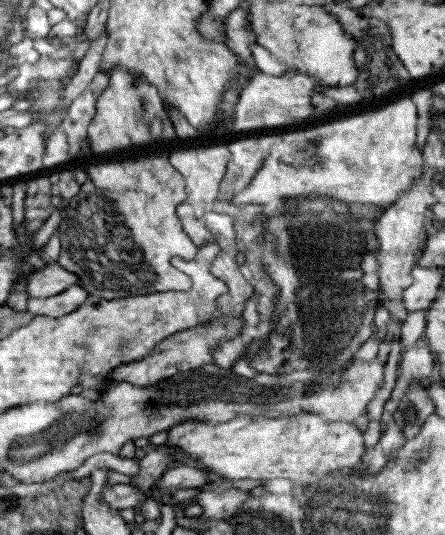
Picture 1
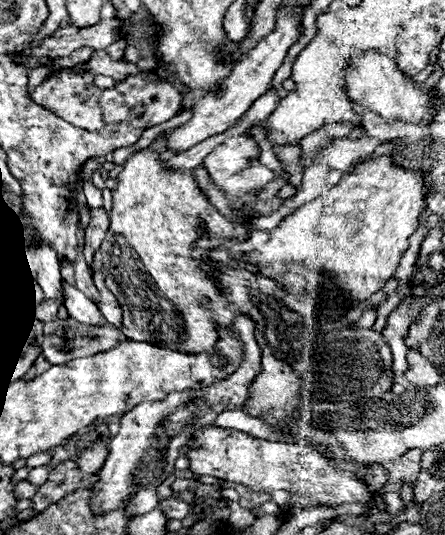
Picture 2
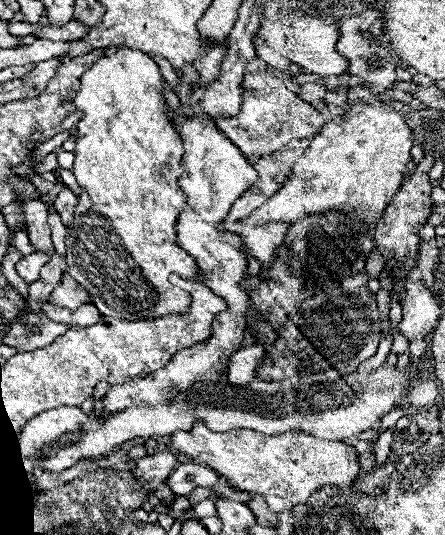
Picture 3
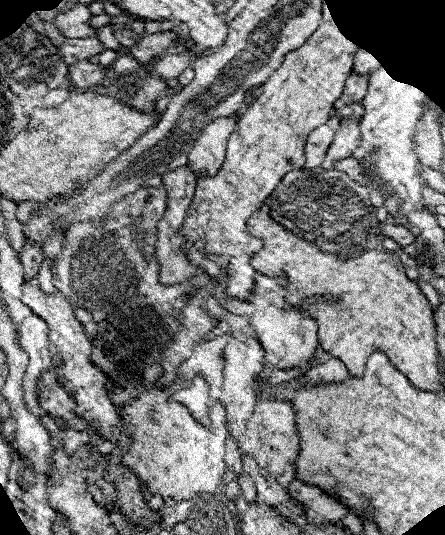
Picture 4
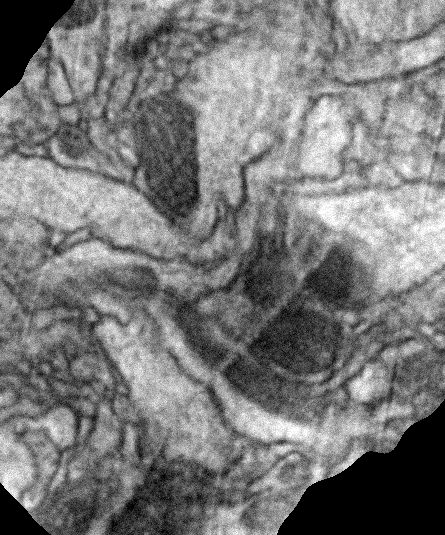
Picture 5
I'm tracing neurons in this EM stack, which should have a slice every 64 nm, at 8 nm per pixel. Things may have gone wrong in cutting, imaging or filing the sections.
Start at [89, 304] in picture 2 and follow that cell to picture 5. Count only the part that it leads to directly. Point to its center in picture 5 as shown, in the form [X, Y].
[97, 135]

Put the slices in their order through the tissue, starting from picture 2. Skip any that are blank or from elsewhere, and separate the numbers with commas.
2, 5, 3, 1, 4

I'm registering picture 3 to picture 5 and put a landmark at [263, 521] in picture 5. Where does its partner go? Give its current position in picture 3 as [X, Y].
[417, 488]

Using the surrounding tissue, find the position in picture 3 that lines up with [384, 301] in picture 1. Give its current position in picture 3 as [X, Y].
[387, 318]

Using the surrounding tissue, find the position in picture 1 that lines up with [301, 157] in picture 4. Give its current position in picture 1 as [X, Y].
[83, 302]

